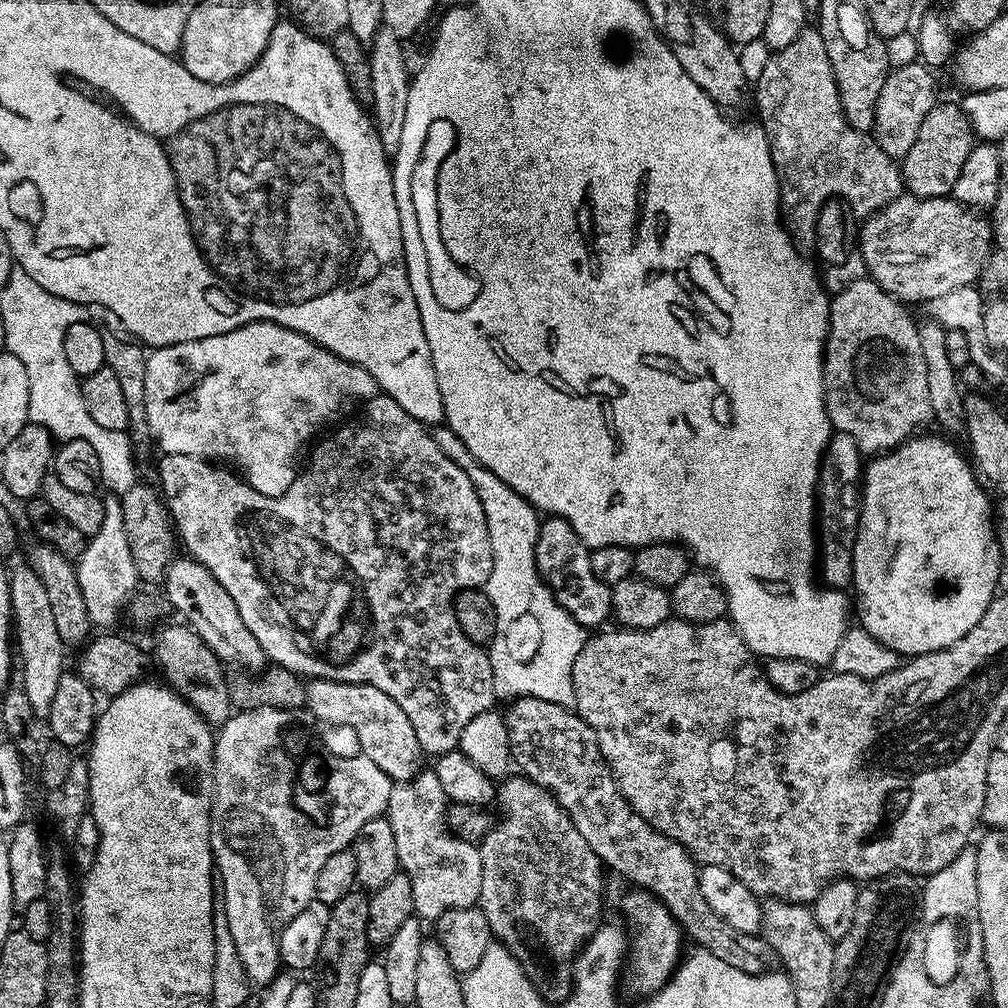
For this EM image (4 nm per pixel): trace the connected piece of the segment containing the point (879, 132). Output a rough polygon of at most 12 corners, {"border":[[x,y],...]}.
{"border":[[893,67],[874,135],[897,162],[938,102],[933,69]]}

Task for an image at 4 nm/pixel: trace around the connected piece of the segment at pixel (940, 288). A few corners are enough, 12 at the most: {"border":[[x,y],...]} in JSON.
{"border":[[901,194],[863,221],[867,275],[905,305],[979,281],[992,225]]}

